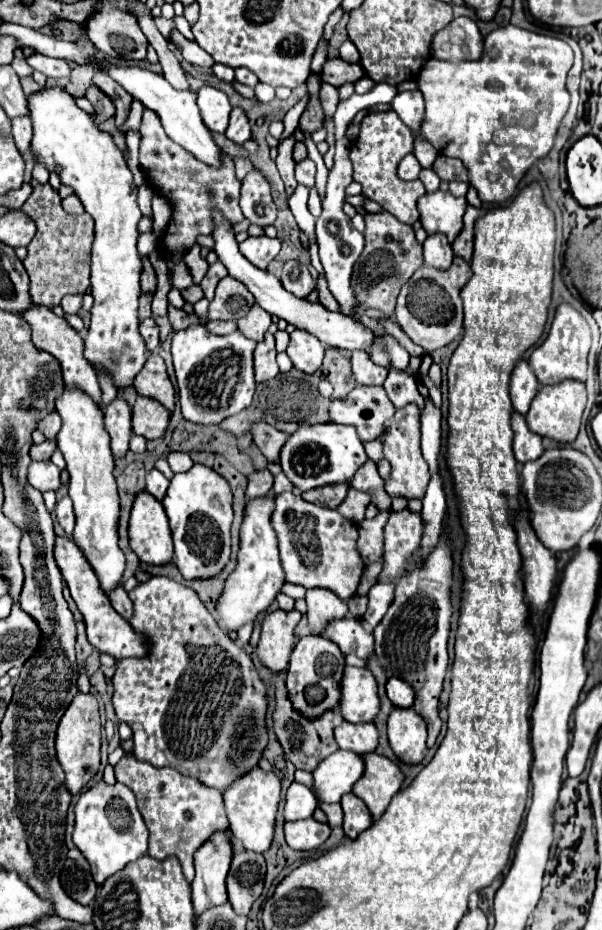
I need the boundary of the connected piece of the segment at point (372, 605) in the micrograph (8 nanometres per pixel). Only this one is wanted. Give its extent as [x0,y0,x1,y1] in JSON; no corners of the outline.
[366,582,396,628]

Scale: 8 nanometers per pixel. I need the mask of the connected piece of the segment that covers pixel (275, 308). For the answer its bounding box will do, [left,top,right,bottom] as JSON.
[212,210,374,350]

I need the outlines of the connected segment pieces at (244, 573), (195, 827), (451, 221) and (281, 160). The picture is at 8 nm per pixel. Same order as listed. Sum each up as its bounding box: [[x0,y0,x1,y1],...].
[[216,496,284,632],[114,754,232,882],[418,192,466,242],[276,136,296,196]]

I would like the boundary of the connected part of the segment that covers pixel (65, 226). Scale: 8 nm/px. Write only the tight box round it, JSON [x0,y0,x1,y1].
[22,184,94,308]

